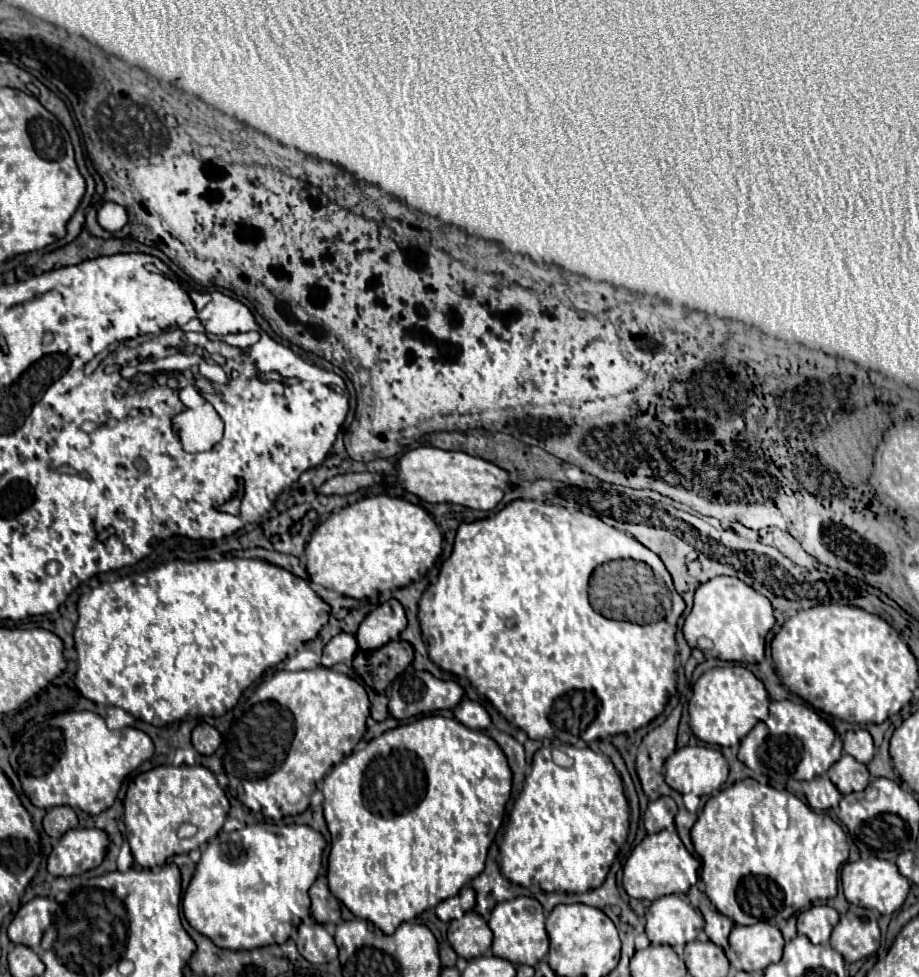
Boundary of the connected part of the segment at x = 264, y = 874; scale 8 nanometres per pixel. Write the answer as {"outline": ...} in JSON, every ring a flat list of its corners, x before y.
{"outline":[[247,825,241,831,225,833,221,831,215,839,207,843,200,861,196,865,193,879,183,895,183,913,189,925,201,935,209,937,217,947,239,951,257,949,267,945,283,945,293,927,297,927,305,917,309,917,309,887,315,883,325,839,319,831,307,825]]}

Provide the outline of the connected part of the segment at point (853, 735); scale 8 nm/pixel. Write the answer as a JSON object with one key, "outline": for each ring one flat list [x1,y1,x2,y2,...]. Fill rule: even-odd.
{"outline":[[853,729,845,733,843,739,843,751,851,757,855,757,855,761,867,765,873,759,875,747,873,747,873,739,865,729]]}

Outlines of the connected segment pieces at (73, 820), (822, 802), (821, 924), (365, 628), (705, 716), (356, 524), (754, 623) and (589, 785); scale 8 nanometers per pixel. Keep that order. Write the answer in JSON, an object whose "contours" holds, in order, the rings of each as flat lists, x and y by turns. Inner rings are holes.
{"contours":[[[53,807,43,817,43,829,49,837,61,837,73,827,77,827,77,815,71,807]],[[817,777,811,783,803,783,807,803,813,809,833,809,833,807,837,807,841,795,839,795,839,791,831,791,831,789,835,789,835,787,829,779]],[[819,905,803,911,797,917,797,931,807,935,811,943,825,945,829,943,829,935,839,921,839,913,829,905]],[[389,599,371,611,357,631,357,643,363,651,379,649,387,641,399,639,401,631,407,627,405,611,397,599]],[[713,667,699,677,689,701,689,727,697,739,709,745,731,747,759,723,767,721,769,695,763,683,745,667]],[[375,495,329,515,305,547,307,575,339,595,365,599,375,591,393,591,415,583,441,553,441,531,429,513,403,497]],[[715,577,699,585,699,589,695,591,695,605,685,619,683,635,689,647,697,647,699,637,711,639,711,655,721,661,759,663,765,657,765,639,773,625,773,607,767,597,763,597,737,577]],[[589,747,575,749,573,759,559,749,553,749,553,759,549,749,539,749,533,757,531,773,527,775,523,791,513,805,511,819,505,829,503,843,500,845,501,873,517,885,523,885,523,887,535,885,547,893,553,893,553,891,585,893,585,891,597,889,599,885,603,885,609,867,617,857,619,847,627,839,629,803,623,793,621,777,615,771,611,759,603,753,591,751]]]}

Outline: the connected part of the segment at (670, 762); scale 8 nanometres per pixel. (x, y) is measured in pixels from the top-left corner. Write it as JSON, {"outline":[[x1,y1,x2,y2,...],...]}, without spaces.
{"outline":[[683,747,665,761,665,781,677,793,711,795,729,775,729,765,715,747]]}

